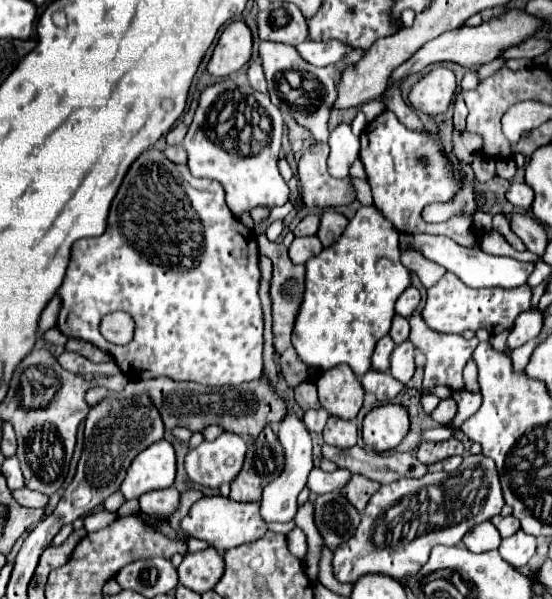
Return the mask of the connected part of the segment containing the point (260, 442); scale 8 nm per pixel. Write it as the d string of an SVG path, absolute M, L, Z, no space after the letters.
M271 425L261 431L255 443L249 443L245 465L239 473L239 477L231 483L231 495L229 499L233 501L259 501L263 483L271 483L279 473L283 471L285 457L283 457L283 447L279 445L277 435L273 433Z

